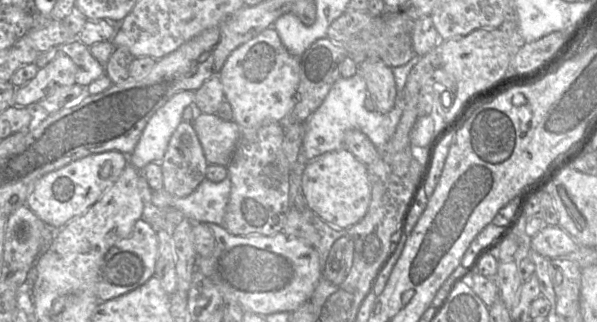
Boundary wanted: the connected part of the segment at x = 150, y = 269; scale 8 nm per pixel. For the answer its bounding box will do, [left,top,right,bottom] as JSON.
[96,219,158,302]

